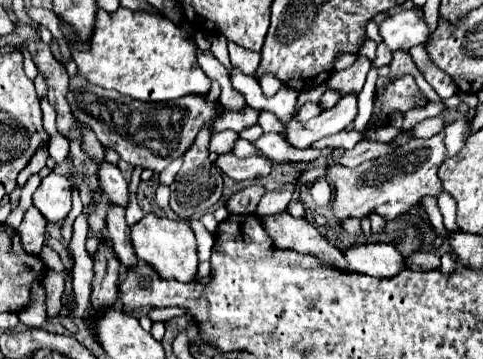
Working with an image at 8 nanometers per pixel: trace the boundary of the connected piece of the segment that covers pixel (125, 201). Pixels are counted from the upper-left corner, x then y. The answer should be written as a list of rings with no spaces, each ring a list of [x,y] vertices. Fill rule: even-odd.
[[[103,162],[99,166],[99,180],[109,202],[121,204],[123,208],[129,206],[129,184],[117,166]]]

